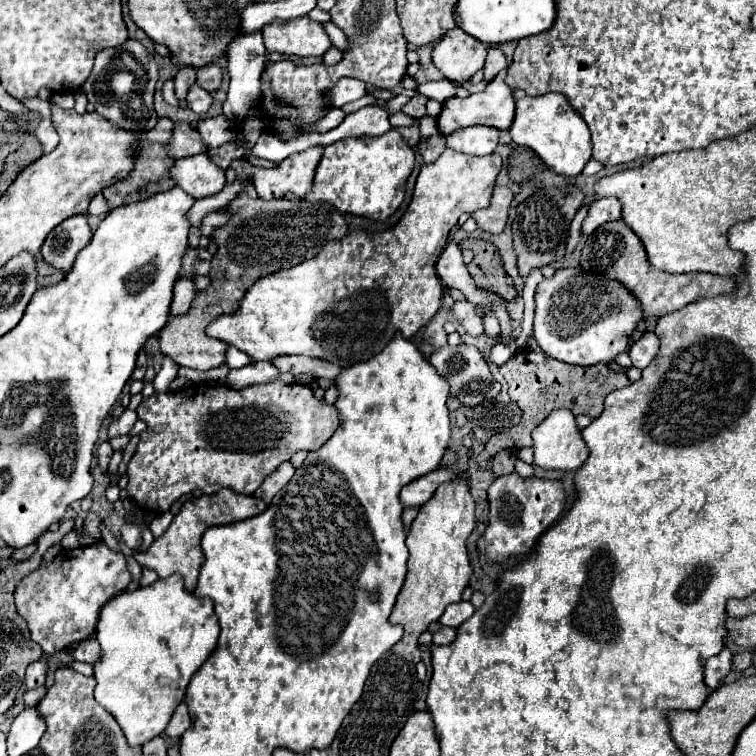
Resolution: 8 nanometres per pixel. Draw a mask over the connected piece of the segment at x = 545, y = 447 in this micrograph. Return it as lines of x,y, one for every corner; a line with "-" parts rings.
556,409
534,431
534,463
542,469
576,471
588,457
586,443
580,437
574,415
568,409

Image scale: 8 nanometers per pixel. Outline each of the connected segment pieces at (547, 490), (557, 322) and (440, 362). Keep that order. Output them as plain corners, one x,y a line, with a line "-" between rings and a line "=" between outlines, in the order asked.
508,473
502,477
496,477
496,481
488,489
488,503
490,503
490,523
486,527
486,533
478,541
478,547
492,559
492,561
504,561
508,557
526,555
536,539
558,521
562,509
564,509
564,489
560,481
548,481
548,479
522,479
518,473
=
558,269
550,279
544,279
536,287
536,317
532,335
546,355
564,363
586,367
596,363
610,363
618,353
628,351
628,337
640,319
642,309
638,301
618,281
594,273
584,275
582,269
=
446,345
442,349
436,349
430,357
430,363
436,367
436,371
450,383
450,395
452,397
458,397
462,405
468,405
468,407
474,407
478,403
482,403
484,399
490,399
494,397
498,391
500,391
500,383
494,381
494,377
490,375
490,367
488,363
484,361
484,357
478,353
476,347
470,347
470,345
458,345
458,347
452,347
452,345

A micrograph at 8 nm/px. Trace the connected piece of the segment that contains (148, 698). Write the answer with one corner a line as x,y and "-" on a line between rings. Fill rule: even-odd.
170,575
168,579
158,579
148,587
138,587
136,591
126,591
116,595
102,607
96,639
102,647
100,659
94,663
96,689
94,699
116,717
128,745
144,745
148,739
160,735
178,703
184,701
184,691
192,675
202,667
218,643
218,617
210,599
196,599
192,593
184,591
180,575

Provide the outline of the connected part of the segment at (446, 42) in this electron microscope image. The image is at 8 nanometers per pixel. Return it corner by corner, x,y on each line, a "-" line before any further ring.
460,27
450,29
432,49
432,61
446,79
466,81
484,67
488,45
476,41

